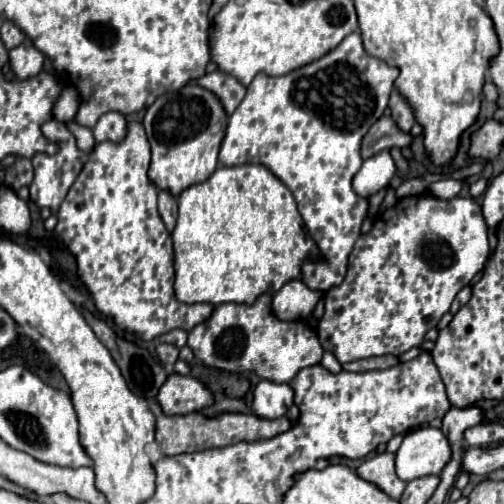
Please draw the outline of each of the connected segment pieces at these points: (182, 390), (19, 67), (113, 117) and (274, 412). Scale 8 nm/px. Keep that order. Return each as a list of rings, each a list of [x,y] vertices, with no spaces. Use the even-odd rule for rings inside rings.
[[[172,373],[158,393],[158,403],[168,415],[186,415],[212,403],[212,393],[194,377]]]
[[[24,39],[18,47],[10,51],[10,65],[18,79],[34,77],[36,73],[42,71],[42,63],[44,63],[44,55],[34,47],[30,39]]]
[[[104,113],[104,117],[100,117],[100,121],[96,123],[96,127],[92,129],[96,143],[102,141],[112,141],[112,143],[120,143],[126,137],[128,131],[128,121],[122,113]]]
[[[262,379],[254,389],[252,409],[258,417],[268,417],[268,419],[282,417],[292,405],[294,405],[294,391],[288,383]]]

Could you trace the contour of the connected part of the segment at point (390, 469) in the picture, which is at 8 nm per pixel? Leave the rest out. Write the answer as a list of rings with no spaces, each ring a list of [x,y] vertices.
[[[384,451],[384,453],[378,453],[378,455],[366,459],[356,469],[356,473],[360,477],[364,477],[366,481],[372,481],[380,489],[384,489],[392,499],[400,499],[406,489],[406,483],[396,475],[394,463],[396,463],[396,455]]]

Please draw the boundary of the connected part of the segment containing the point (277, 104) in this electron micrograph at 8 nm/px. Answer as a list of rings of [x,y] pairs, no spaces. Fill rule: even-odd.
[[[350,33],[336,49],[332,49],[312,65],[300,67],[282,77],[258,73],[248,85],[246,97],[228,119],[226,135],[218,155],[219,164],[232,167],[244,163],[260,163],[268,167],[292,191],[304,225],[324,257],[324,261],[320,263],[306,261],[302,267],[302,281],[310,289],[328,291],[340,285],[346,277],[348,255],[356,239],[360,237],[362,221],[368,215],[368,199],[358,197],[352,189],[352,177],[362,165],[360,141],[388,107],[398,73],[398,67],[390,67],[364,51],[360,33]]]

